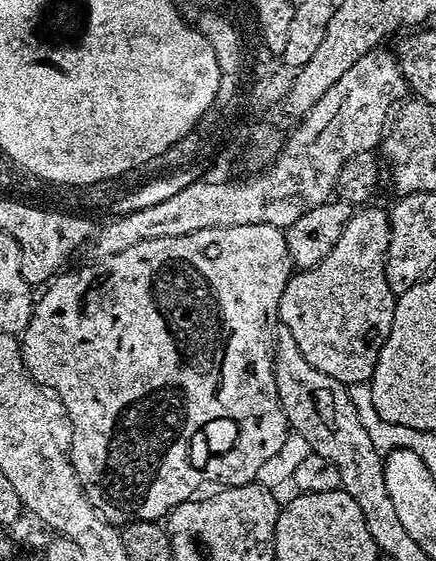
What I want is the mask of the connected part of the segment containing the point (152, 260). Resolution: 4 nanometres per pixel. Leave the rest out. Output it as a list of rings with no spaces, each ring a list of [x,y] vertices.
[[[233,225],[232,227],[214,227],[213,229],[197,229],[197,233],[185,233],[181,237],[157,237],[156,239],[145,239],[140,243],[129,245],[129,249],[121,249],[119,253],[104,255],[94,260],[88,267],[83,267],[80,271],[64,270],[55,276],[42,288],[43,296],[36,298],[33,303],[31,320],[29,325],[21,333],[21,346],[23,348],[23,360],[27,366],[27,371],[36,381],[44,387],[52,390],[58,395],[65,405],[67,415],[71,419],[72,433],[69,442],[69,454],[73,469],[79,474],[79,479],[83,483],[83,490],[91,498],[91,503],[99,511],[99,514],[112,525],[126,525],[134,523],[137,519],[150,519],[152,521],[162,520],[170,515],[171,510],[177,505],[181,505],[187,499],[196,494],[198,487],[203,487],[206,483],[211,485],[222,485],[223,487],[240,487],[246,483],[256,482],[257,469],[268,461],[273,453],[285,445],[289,434],[287,418],[281,409],[281,401],[277,397],[277,385],[273,377],[273,365],[271,364],[271,353],[273,350],[273,324],[276,322],[279,313],[279,302],[281,293],[285,293],[285,285],[291,280],[293,274],[293,264],[289,257],[287,248],[287,236],[280,228],[273,225]]]

